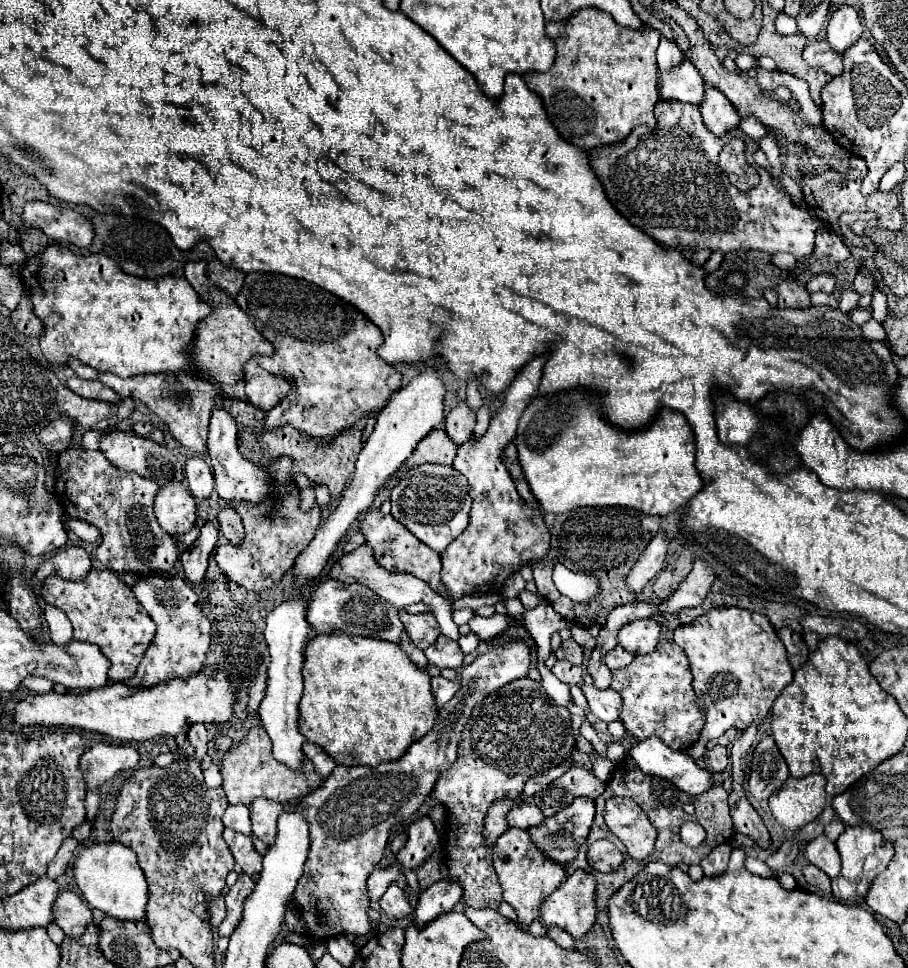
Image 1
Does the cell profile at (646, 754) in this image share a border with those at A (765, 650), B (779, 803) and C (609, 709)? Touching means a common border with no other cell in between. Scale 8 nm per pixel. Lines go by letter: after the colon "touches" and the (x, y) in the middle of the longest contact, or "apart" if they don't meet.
A: touches (691, 756)
B: apart
C: apart

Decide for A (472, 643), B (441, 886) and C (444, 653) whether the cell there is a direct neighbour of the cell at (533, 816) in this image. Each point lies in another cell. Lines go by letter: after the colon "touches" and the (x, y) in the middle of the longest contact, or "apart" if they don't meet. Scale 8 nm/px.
A: apart
B: apart
C: apart

